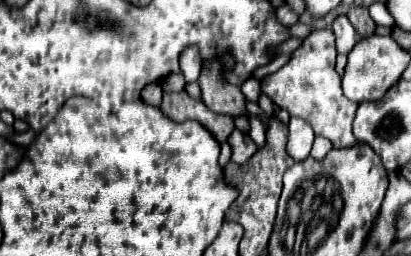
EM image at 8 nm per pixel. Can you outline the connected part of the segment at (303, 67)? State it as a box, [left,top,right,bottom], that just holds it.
[262,29,360,149]

